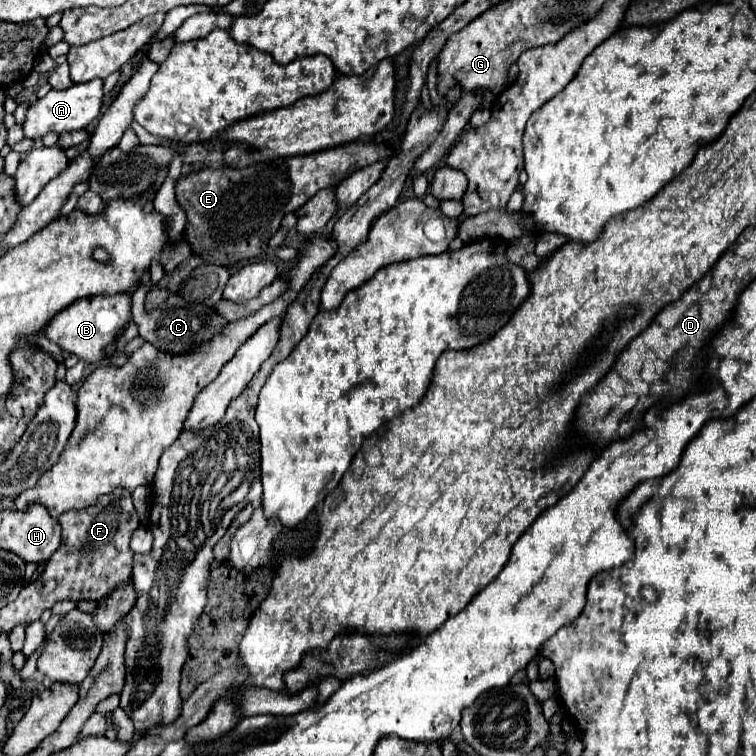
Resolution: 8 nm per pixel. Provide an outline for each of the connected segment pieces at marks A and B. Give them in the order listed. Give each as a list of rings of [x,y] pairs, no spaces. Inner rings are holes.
[[[94,78],[84,84],[74,84],[68,90],[50,90],[44,98],[36,100],[30,106],[24,122],[24,134],[26,138],[42,138],[48,132],[62,134],[62,132],[86,128],[92,120],[100,116],[102,100],[104,100],[104,82],[100,78]]]
[[[128,294],[114,296],[94,296],[82,298],[56,314],[52,322],[46,326],[44,334],[48,340],[56,342],[62,350],[76,354],[80,360],[94,364],[106,356],[106,348],[116,342],[116,336],[122,334],[126,324],[132,320],[132,298]]]

